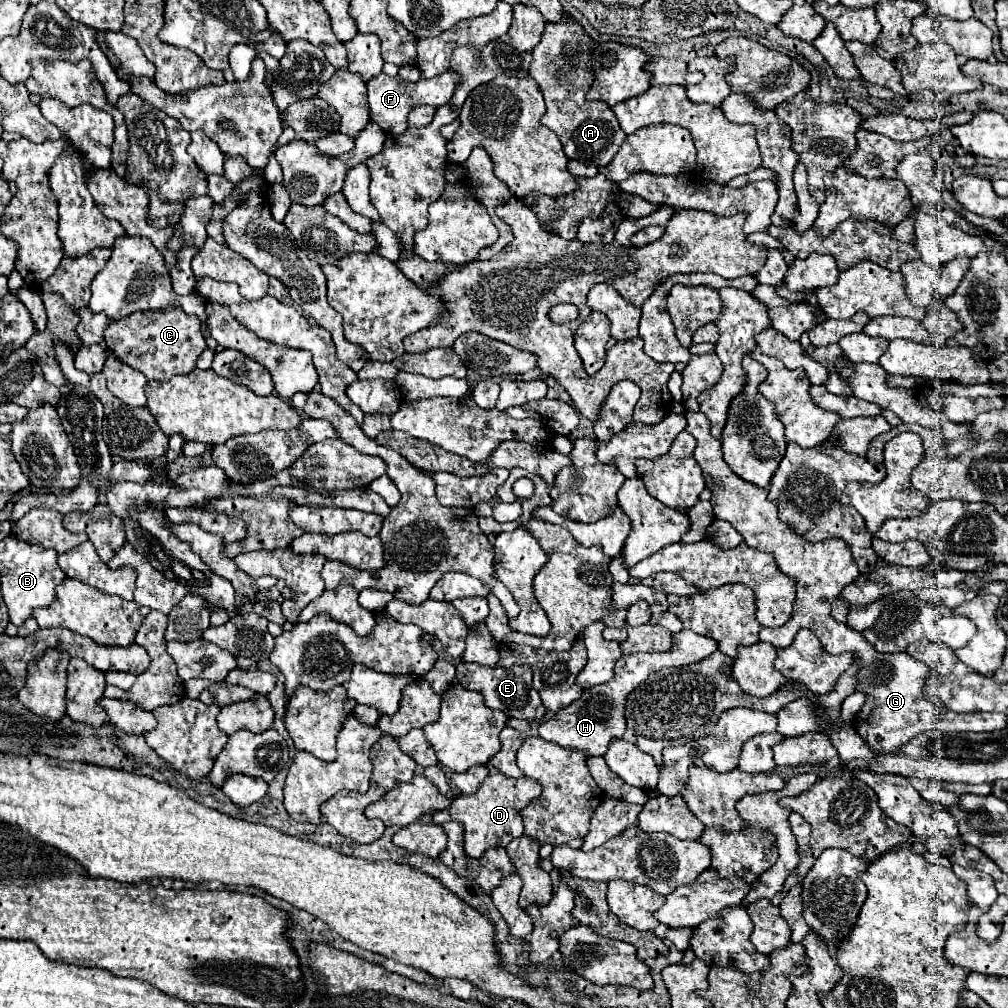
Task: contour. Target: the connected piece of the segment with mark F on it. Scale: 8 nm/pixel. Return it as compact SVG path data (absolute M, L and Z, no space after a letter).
M448 70L436 78L420 78L418 82L410 84L410 82L404 82L400 76L388 76L388 74L380 74L376 78L370 78L366 82L366 88L368 88L368 106L370 106L370 120L376 122L386 134L402 134L406 132L408 128L408 112L420 104L430 104L430 106L444 106L452 94L454 94L454 88L458 86L460 78L456 72Z

